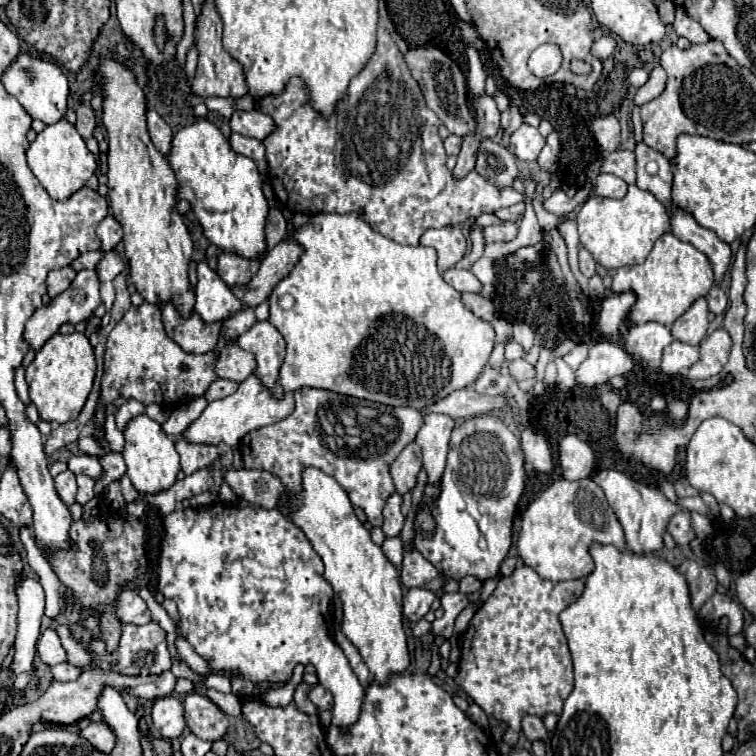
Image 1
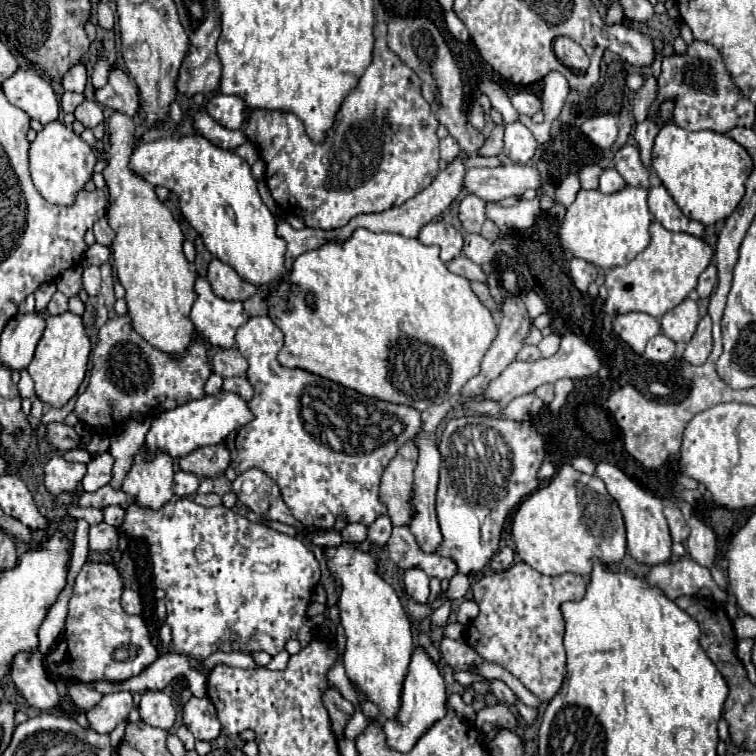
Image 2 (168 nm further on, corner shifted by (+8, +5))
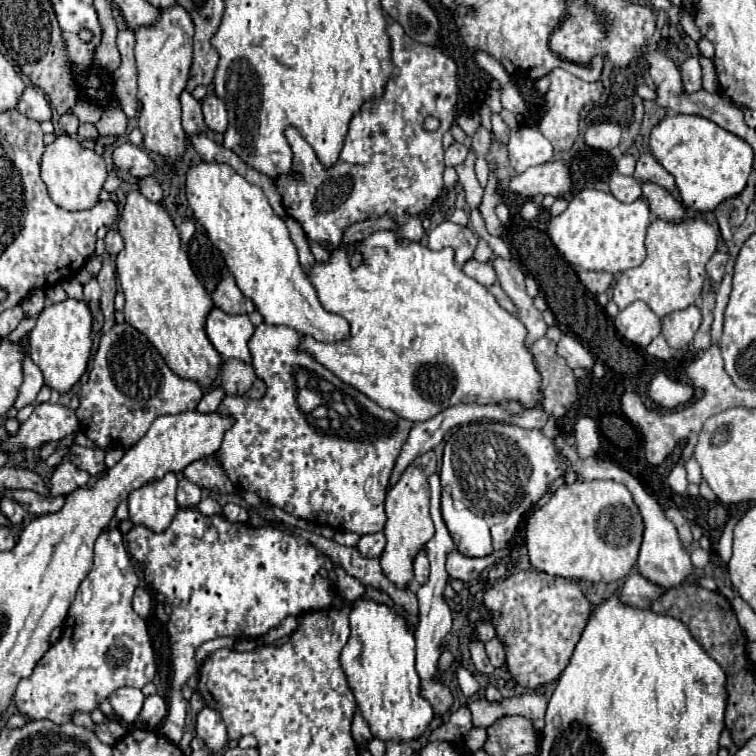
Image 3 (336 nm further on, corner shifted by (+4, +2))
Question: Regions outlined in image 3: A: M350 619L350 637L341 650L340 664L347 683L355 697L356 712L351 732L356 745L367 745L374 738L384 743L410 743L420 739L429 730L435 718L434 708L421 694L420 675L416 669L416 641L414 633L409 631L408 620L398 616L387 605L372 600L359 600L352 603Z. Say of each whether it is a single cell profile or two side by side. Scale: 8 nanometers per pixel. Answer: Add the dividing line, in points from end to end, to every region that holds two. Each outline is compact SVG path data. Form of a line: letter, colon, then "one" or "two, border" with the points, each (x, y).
A: two, border (356, 710), (366, 723), (373, 738)

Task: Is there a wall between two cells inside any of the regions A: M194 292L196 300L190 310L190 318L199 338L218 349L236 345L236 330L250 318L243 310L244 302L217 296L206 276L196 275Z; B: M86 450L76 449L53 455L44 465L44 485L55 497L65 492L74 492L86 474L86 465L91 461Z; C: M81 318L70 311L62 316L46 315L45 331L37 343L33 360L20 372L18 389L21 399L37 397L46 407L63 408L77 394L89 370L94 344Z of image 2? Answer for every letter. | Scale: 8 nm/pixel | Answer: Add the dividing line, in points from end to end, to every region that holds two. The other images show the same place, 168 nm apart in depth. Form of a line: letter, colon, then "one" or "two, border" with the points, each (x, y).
A: one
B: two, border (61, 453), (61, 456), (67, 461), (86, 464)
C: two, border (25, 371), (33, 382), (35, 396)

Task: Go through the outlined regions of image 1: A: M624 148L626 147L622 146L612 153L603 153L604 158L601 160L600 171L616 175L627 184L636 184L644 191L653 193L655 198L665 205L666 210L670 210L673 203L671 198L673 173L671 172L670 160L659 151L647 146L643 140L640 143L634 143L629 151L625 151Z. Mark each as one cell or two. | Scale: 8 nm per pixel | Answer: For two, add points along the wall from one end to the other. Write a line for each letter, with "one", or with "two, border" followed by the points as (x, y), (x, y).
A: two, border (632, 148), (635, 155), (636, 183)

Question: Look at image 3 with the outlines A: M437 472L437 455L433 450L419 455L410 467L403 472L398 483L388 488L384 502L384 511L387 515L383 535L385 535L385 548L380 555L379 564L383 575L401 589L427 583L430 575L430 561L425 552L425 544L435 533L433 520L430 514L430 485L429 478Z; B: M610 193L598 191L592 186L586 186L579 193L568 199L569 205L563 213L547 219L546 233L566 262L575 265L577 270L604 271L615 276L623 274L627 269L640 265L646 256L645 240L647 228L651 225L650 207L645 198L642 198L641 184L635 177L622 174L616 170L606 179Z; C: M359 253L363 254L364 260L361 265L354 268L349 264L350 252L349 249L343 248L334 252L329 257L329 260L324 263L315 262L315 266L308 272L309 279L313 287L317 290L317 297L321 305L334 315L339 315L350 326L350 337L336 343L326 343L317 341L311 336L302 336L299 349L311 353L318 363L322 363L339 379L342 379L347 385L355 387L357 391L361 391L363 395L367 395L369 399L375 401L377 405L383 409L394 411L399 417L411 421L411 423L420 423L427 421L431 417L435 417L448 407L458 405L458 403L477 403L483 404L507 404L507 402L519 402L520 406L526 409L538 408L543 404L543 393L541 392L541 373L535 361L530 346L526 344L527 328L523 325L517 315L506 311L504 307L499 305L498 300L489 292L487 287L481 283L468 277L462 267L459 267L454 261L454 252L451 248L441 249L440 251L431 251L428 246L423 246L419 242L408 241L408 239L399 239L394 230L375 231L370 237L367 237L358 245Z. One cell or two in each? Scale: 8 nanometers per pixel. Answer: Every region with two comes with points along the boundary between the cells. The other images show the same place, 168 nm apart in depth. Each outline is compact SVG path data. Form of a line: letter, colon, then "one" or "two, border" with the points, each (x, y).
A: two, border (423, 550), (413, 559), (414, 582)
B: two, border (611, 192), (622, 202), (631, 202), (639, 197), (641, 198)
C: one

